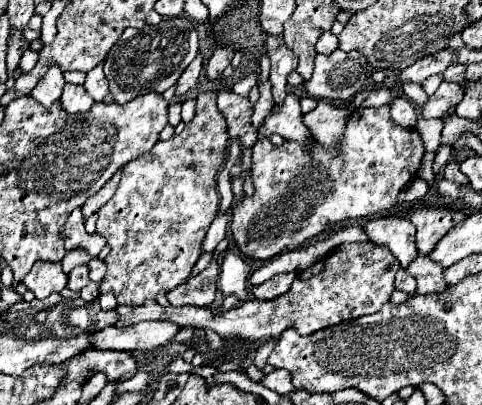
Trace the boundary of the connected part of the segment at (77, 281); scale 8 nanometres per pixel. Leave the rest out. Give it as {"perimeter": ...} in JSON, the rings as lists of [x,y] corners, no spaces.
{"perimeter":[[[81,265],[81,267],[75,267],[71,273],[69,273],[69,281],[67,281],[67,287],[71,291],[81,291],[87,283],[89,283],[89,277],[87,277],[87,265]]]}

